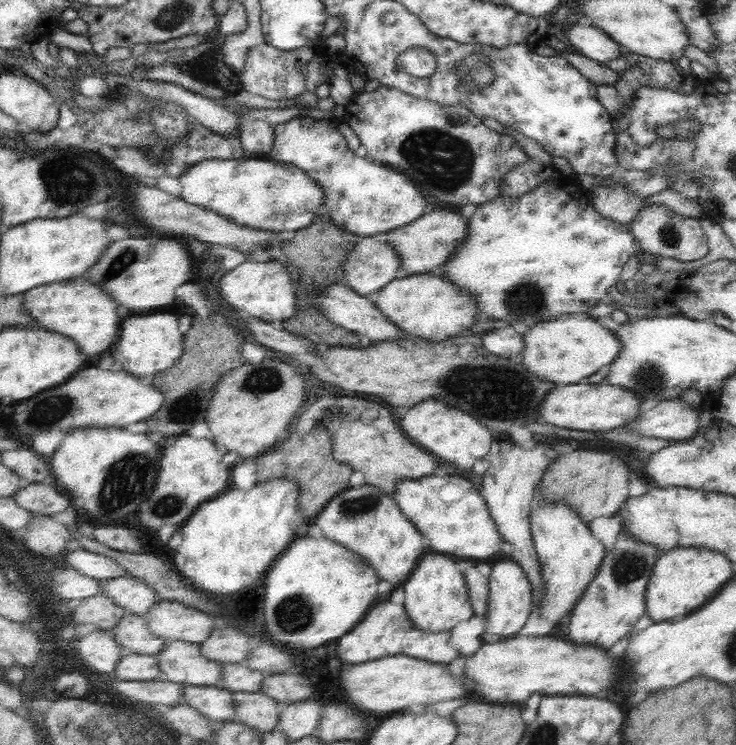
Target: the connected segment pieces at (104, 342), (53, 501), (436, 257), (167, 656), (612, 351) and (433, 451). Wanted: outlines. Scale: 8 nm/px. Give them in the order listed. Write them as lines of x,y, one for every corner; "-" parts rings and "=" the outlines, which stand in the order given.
83,276
55,284
45,284
41,288
25,292
23,310
31,316
31,324
37,324
37,328
63,334
65,338
75,342
81,360
99,354
111,344
115,344
121,328
121,312
113,302
113,298
97,284
87,282
=
29,484
21,488
13,496
15,504
33,516
53,516
57,512
63,512
67,506
75,506
73,500
59,490
57,484
41,486
41,484
=
435,210
419,216
413,224
405,224
405,228
397,228
387,232
387,242
395,250
399,258
399,276
417,276
425,274
431,268
443,268
451,258
451,254
459,248
459,244
467,236
467,220
461,218
459,210
=
179,640
165,642
155,660
159,668
159,682
175,682
191,688
213,688
223,676
223,666
219,662
201,658
199,644
=
563,314
555,320
541,322
529,330
523,330
523,350
519,354
519,364
533,378
571,386
581,378
593,376
597,370
609,366
619,354
619,340
611,330
611,324
601,324
589,314
=
423,400
405,412
405,418
399,418
399,428
405,436
417,444
421,450
439,460
441,466
453,466
457,470
471,470
475,460
481,460
495,440
495,432
489,432
479,420
467,412
447,406
439,400

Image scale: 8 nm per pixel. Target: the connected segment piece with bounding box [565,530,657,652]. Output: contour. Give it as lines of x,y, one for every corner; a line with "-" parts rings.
621,530
613,550
605,550
605,558
597,568
593,582
577,598
577,604
569,614
565,638
573,646
593,646
605,652
627,632
631,632
637,624
635,620
645,616
645,588
655,558
657,552
651,548
651,544
641,544
625,530

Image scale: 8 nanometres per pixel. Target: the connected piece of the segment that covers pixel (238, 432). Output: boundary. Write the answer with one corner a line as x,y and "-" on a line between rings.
267,354
257,366
243,364
229,370
217,380
205,414
205,424
211,430
213,444
223,452
237,454
239,458
257,458
271,452
287,436
287,426
305,404
303,386
305,372
285,364
281,354

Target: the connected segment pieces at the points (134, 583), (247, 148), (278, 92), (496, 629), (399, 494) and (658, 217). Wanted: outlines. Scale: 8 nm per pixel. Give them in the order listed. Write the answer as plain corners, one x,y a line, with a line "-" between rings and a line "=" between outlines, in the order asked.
119,576
101,582
99,596
109,598
117,608
133,616
145,616
147,610
157,604
153,590
149,590
149,586
145,586
141,580
133,580
129,576
=
295,106
283,108
283,110
267,110
267,112
253,112
253,110
243,110
239,116
239,142
243,148
245,160
251,158
265,158
271,150
273,142
273,132
275,126
299,116
301,112
=
269,44
253,46
253,48
249,48
249,52
245,56
245,64
239,72
241,90
249,92
249,94
255,94
255,96
261,96
265,100
273,100
273,102
295,100
299,94
305,92
303,68
313,58
315,58
315,54
313,54
311,48
297,48
297,50
285,52
285,50
271,48
=
497,562
491,566
487,582
487,610
485,610
485,632
491,636
499,636
501,640
515,638
517,632
525,626
529,612
533,610
531,600
531,586
527,582
527,576
521,572
521,568
515,562
=
437,472
419,480
399,480
391,498
401,514
419,530
419,534
429,540
431,546
427,550
433,550
433,554
481,560
493,556
501,550
499,546
503,546
503,538
491,520
479,488
475,488
467,476
455,478
=
645,206
637,212
637,216
631,220
629,226
629,234
635,240
635,246
639,252
649,252
661,258
673,258
679,262
691,262
691,260
699,260
705,258
705,254
709,252
707,248
707,240
701,232
699,226
699,218
683,218
679,214
673,214
671,210
667,210
665,206

